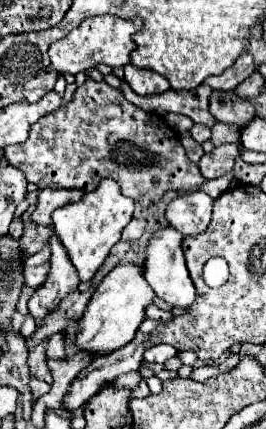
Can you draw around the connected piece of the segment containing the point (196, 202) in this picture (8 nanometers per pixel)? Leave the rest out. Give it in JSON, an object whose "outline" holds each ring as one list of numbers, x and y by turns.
{"outline":[[191,192,185,196,177,196,167,206,167,220,173,224,183,236,201,234,209,226,213,198,205,192]]}

